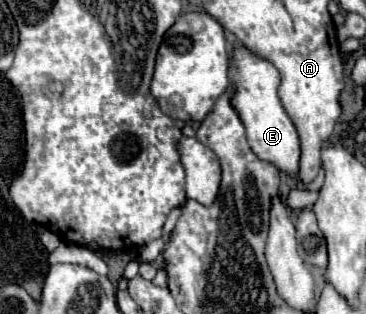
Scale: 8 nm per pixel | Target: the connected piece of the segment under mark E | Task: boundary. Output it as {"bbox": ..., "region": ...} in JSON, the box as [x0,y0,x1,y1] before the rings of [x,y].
{"bbox":[228,49,300,177],"region":[[[234,49],[234,67],[228,75],[236,89],[232,103],[246,127],[252,151],[260,159],[278,167],[282,173],[296,177],[300,171],[300,137],[276,93],[280,85],[278,69],[270,61],[250,53],[248,49]]]}

